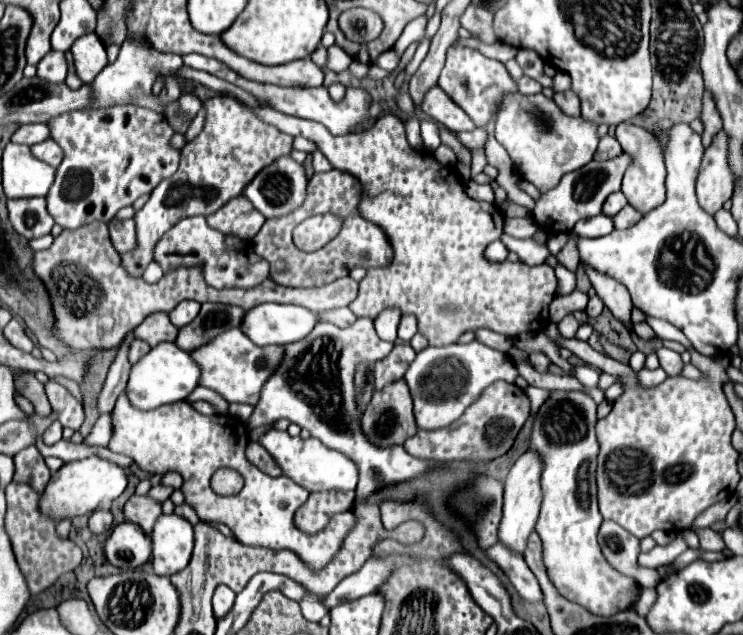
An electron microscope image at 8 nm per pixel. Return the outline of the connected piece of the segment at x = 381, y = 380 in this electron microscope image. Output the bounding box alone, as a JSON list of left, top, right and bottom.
[372,342,416,390]

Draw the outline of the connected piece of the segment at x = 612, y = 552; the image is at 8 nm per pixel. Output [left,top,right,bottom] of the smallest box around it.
[598,520,660,588]

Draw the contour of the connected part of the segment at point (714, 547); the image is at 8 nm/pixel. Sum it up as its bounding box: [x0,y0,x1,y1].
[695,528,724,557]

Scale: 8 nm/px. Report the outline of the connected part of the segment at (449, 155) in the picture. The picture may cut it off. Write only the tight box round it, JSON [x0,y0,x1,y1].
[434,144,456,164]

